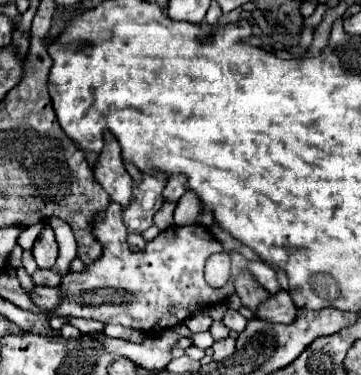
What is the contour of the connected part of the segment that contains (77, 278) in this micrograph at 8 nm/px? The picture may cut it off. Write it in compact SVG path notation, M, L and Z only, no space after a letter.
M110 204L106 212L102 212L96 220L94 220L94 236L98 238L98 242L102 244L102 256L92 264L86 266L84 272L78 274L66 274L62 278L62 302L56 310L52 310L52 316L76 316L76 318L92 318L92 320L100 320L104 324L122 324L126 328L134 328L146 334L156 334L162 332L164 328L172 328L176 324L182 324L186 318L190 318L194 312L202 312L204 308L210 308L218 302L228 300L234 294L234 280L240 274L240 270L248 270L256 282L266 288L270 294L280 292L280 284L276 280L276 272L272 268L268 268L262 262L252 262L246 260L240 252L230 252L232 256L232 276L228 280L228 284L224 288L212 288L206 284L204 280L204 262L208 260L210 254L214 252L222 252L222 246L216 242L216 238L200 224L194 226L184 226L184 228L168 228L164 232L160 232L154 240L150 240L146 244L146 248L142 252L132 252L126 244L126 226L122 222L122 206L118 204Z

